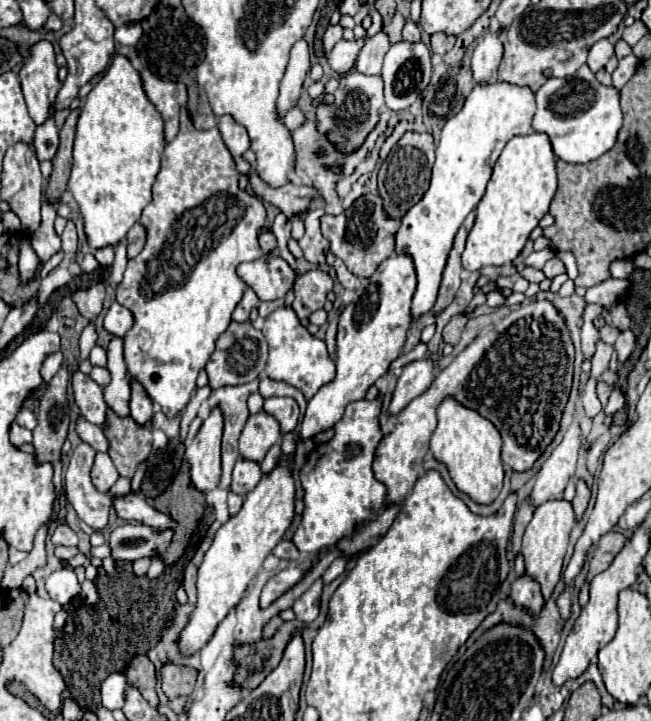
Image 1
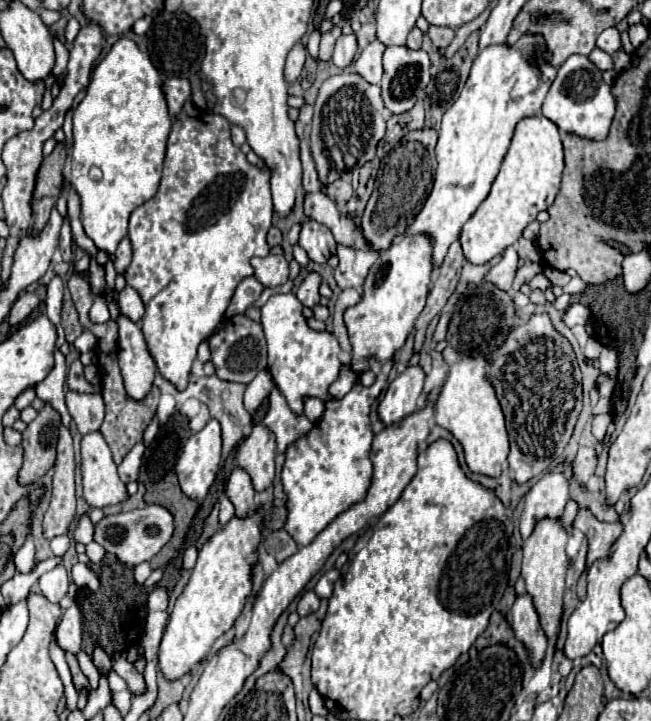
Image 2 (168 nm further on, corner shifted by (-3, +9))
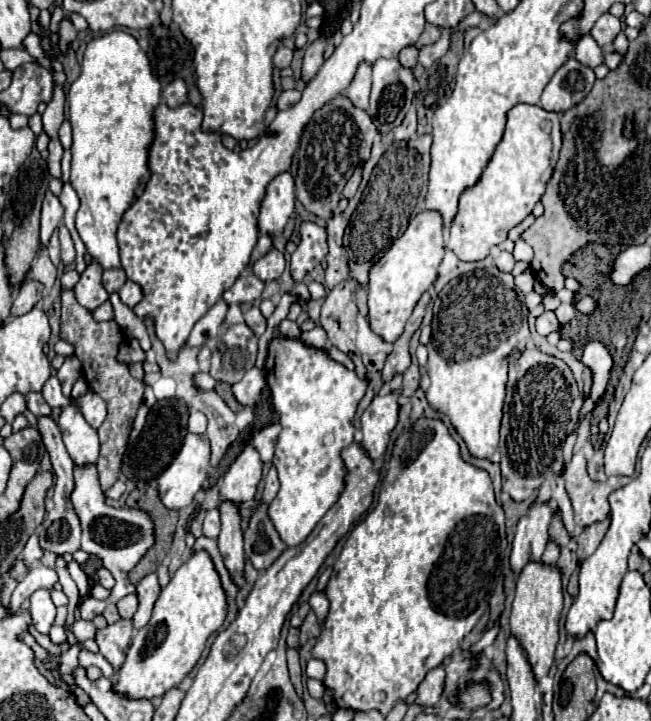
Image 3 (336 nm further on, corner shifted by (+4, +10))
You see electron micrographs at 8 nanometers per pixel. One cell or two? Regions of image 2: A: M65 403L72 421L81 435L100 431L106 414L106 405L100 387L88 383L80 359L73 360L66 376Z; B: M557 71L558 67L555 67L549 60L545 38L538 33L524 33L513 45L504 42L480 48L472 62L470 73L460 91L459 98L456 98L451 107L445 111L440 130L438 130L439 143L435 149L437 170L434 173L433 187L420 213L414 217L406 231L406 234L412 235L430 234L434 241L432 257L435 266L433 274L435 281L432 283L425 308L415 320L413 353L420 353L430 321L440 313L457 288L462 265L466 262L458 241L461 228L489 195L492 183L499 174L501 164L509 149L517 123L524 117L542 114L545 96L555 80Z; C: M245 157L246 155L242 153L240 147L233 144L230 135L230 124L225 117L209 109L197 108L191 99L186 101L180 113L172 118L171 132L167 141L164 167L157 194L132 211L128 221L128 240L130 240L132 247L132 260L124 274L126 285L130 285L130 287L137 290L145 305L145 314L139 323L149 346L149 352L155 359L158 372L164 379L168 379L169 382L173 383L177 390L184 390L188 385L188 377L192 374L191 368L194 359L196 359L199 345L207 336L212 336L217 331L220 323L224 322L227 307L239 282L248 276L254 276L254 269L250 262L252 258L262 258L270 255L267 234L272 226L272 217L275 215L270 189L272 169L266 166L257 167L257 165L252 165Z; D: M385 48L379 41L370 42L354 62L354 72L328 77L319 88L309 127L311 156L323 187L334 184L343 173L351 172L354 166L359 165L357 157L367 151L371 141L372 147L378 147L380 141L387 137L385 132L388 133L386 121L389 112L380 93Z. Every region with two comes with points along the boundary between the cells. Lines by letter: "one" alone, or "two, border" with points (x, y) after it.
A: two, border (66, 389), (79, 392), (99, 392)
B: two, border (457, 241), (454, 240), (448, 246), (446, 254), (436, 267)
C: one
D: two, border (354, 72), (357, 72), (368, 83), (379, 84)

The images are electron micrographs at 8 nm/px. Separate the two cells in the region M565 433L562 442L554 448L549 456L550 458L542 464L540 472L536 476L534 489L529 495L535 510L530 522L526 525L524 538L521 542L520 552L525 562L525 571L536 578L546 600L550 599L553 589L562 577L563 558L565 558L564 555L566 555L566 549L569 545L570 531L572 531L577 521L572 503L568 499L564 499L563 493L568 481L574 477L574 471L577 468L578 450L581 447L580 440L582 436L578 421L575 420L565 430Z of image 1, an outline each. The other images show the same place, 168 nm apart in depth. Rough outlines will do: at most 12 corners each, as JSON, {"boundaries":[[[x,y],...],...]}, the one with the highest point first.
{"boundaries":[[[575,420],[536,476],[533,506],[562,498],[582,436]],[[564,497],[535,506],[521,542],[544,599],[561,579],[577,518]]]}

